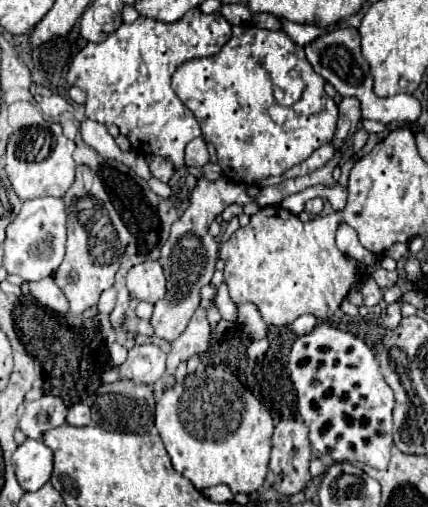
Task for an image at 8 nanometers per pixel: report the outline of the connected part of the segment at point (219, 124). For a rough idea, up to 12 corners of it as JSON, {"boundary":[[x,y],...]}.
{"boundary":[[232,27],[172,89],[236,183],[332,141],[338,107],[284,31]]}

